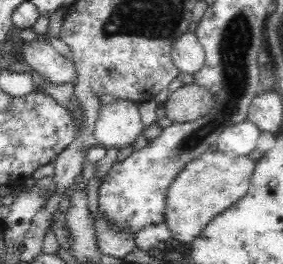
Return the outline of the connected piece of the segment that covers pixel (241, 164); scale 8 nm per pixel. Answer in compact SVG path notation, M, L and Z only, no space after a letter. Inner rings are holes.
M217 149L205 151L189 165L185 165L165 191L165 223L171 229L171 237L181 243L193 243L193 239L203 233L213 217L223 213L233 203L241 201L249 193L253 171L255 161L249 159L249 155L233 157L219 153Z

